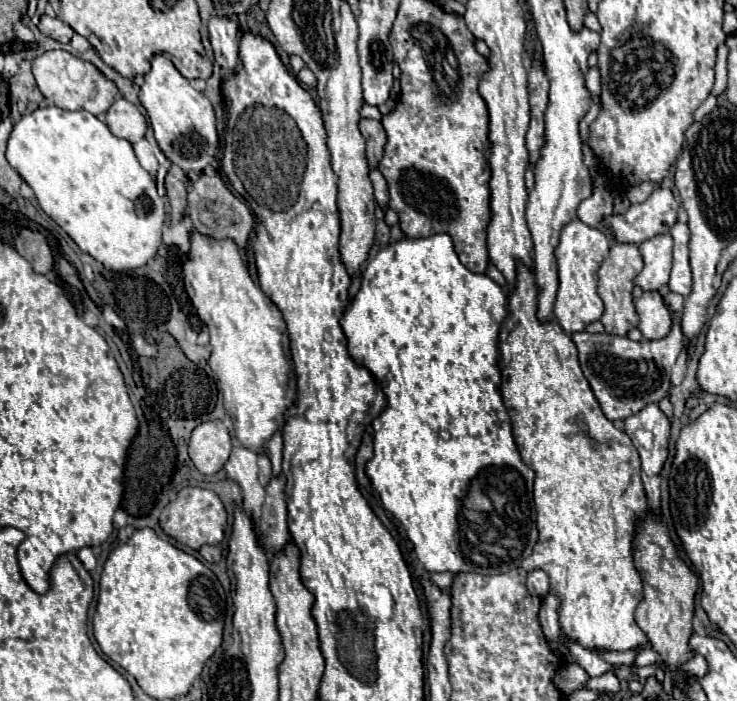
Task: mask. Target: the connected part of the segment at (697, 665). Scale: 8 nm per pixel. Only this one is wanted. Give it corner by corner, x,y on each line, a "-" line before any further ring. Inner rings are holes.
697,654
694,658
692,658
692,660
689,660
686,664
684,664
681,670
690,672
690,674
697,677
703,677
708,671
708,663
703,656

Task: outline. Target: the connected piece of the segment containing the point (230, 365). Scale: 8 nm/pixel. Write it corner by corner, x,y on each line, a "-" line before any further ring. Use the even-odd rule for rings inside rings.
192,230
182,276
200,320
210,330
210,368
220,382
224,408
234,418
236,438
242,446
264,452
266,442
284,422
284,410
296,400
296,384
288,384
292,380
292,360
282,312
252,282
232,238
214,240

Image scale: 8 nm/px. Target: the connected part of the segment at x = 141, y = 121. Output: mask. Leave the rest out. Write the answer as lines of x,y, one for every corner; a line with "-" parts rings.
116,98
106,112
106,126
110,132
118,138
124,138
128,142
138,142
144,138
146,132
146,118
140,114
140,110
128,102
126,98

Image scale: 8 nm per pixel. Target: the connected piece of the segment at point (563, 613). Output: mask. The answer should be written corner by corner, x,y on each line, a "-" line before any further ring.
518,266
518,282
514,292
508,298
508,308
510,308
510,316
504,320
502,330
500,330
500,338
498,338
498,368
502,374
502,398
504,398
504,406
510,414
512,420
512,434
520,452
522,462
526,462
526,466
530,466
536,472
536,484
534,484
534,504
536,504
536,512
538,512
538,532
540,538
534,546
534,552
522,562
524,570
534,570
534,568
542,568
548,576
550,576
550,588
560,596
560,626
564,630
564,634
578,642
584,648
594,648
594,646
602,646
602,648
610,648
610,650
632,650
640,644
646,644
648,638
646,634
638,628
636,620
634,620
634,610
638,608
640,600
642,600
642,578
634,566
634,534
636,534
636,524
640,520
646,518
648,514
648,504
646,504
646,492
644,492
644,484
642,484
642,470
640,470
640,454
636,450
636,446
632,444
630,436
622,430
616,430
614,424
604,416
588,380
582,374
580,362
578,362
578,350
572,342
570,336
564,334
564,330
558,326
556,320
538,320
536,310
538,310
538,284
534,278
532,270
526,270
526,266

